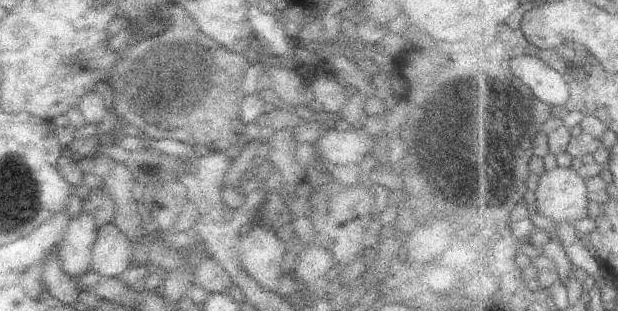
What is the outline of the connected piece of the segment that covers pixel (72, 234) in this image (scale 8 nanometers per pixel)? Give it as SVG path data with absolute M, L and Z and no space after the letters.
M81 211L72 215L59 249L63 271L80 287L81 276L92 270L92 249L98 234L94 216Z

